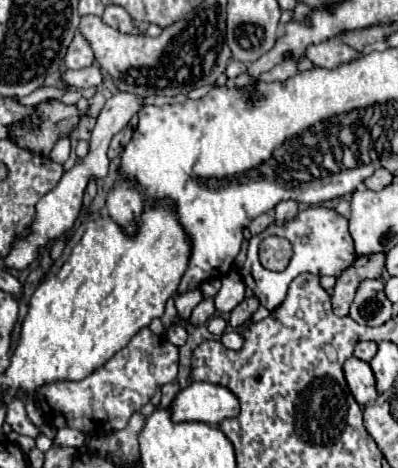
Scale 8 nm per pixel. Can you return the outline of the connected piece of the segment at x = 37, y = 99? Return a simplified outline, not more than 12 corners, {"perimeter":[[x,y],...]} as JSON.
{"perimeter":[[39,87],[19,98],[22,105],[37,106],[49,99],[60,100],[65,89]]}

